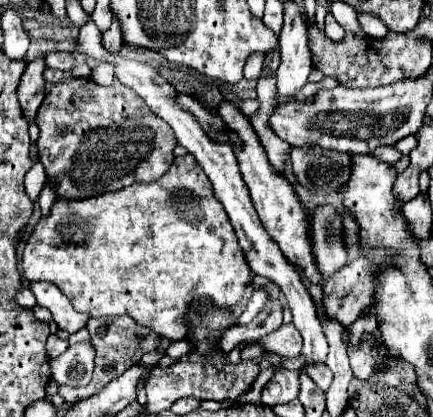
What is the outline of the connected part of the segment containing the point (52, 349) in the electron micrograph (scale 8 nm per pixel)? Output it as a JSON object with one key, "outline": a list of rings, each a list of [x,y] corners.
{"outline":[[[51,334],[49,340],[47,340],[47,354],[49,354],[49,358],[51,358],[51,360],[57,358],[59,354],[63,354],[63,352],[67,350],[67,346],[69,346],[67,340],[61,340],[61,338],[57,338],[55,334]]]}

